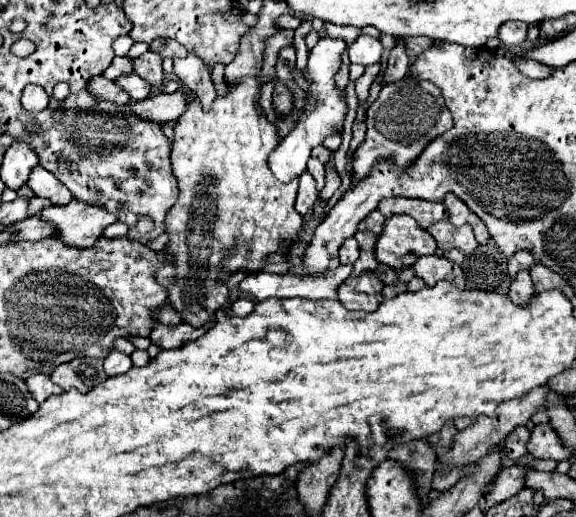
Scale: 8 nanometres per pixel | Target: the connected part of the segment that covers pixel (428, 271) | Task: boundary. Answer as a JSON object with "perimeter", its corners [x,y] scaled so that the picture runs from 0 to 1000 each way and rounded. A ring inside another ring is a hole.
{"perimeter":[[[727,495],[727,503],[717,511],[720,530],[738,542],[741,553],[755,553],[762,542],[780,542],[790,545],[800,561],[807,557],[807,538],[804,522],[797,511],[783,507],[773,495]]]}

